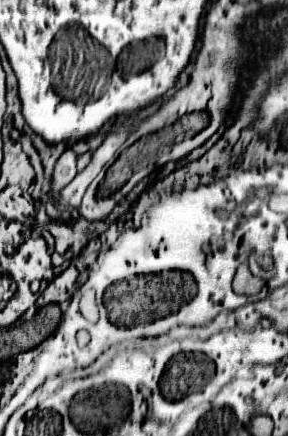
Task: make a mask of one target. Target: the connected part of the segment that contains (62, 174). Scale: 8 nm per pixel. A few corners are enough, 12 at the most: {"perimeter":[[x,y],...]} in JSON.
{"perimeter":[[68,148],[56,162],[50,193],[60,191],[77,174],[77,155]]}

